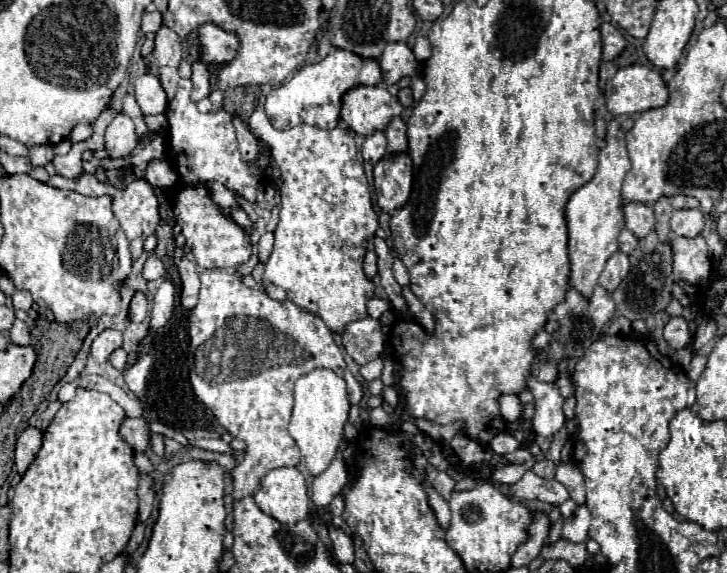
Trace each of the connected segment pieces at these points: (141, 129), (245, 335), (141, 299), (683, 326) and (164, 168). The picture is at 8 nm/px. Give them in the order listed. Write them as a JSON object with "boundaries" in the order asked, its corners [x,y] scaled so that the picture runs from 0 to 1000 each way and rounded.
{"boundaries":[[[[173,164],[173,168],[168,171],[168,195],[184,209],[184,216],[187,216],[187,234],[190,234],[190,241],[193,241],[193,237],[201,230],[201,213],[198,213],[198,199],[195,199],[195,192],[190,188],[190,178],[187,178],[184,164]]],[[[305,471],[275,478],[275,517],[272,531],[259,548],[260,593],[263,613],[270,618],[270,646],[261,649],[261,670],[270,695],[292,716],[300,736],[314,750],[319,764],[338,771],[336,803],[319,820],[322,834],[322,873],[336,873],[355,859],[358,838],[366,824],[388,813],[407,813],[413,806],[413,785],[404,764],[396,757],[399,723],[404,709],[404,667],[432,642],[454,642],[470,656],[479,670],[481,702],[490,705],[498,695],[495,667],[479,649],[468,607],[459,600],[457,579],[448,572],[440,551],[415,545],[404,527],[374,524],[366,510],[338,503],[325,478]]],[[[187,510],[182,527],[179,527],[179,541],[176,541],[176,555],[179,562],[193,565],[198,555],[204,551],[204,520],[198,510]]],[[[922,555],[922,562],[913,569],[913,590],[927,611],[946,607],[952,597],[946,562],[941,555]]],[[[212,279],[201,290],[201,297],[193,297],[190,290],[184,293],[184,307],[187,311],[198,311],[204,314],[209,325],[220,325],[220,328],[237,328],[245,318],[245,304],[239,300],[237,290],[231,290],[231,283],[226,279]]]]}

